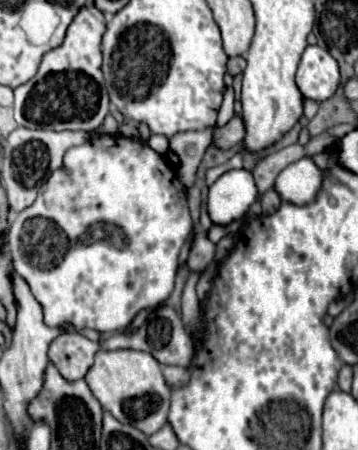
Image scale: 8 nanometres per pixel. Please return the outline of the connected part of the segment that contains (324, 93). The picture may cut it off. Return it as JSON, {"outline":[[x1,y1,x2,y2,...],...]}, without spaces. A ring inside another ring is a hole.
{"outline":[[306,46,296,72,296,86,302,96,324,102,336,92,338,84,338,62,334,62,334,58,330,58,330,54,320,46]]}

